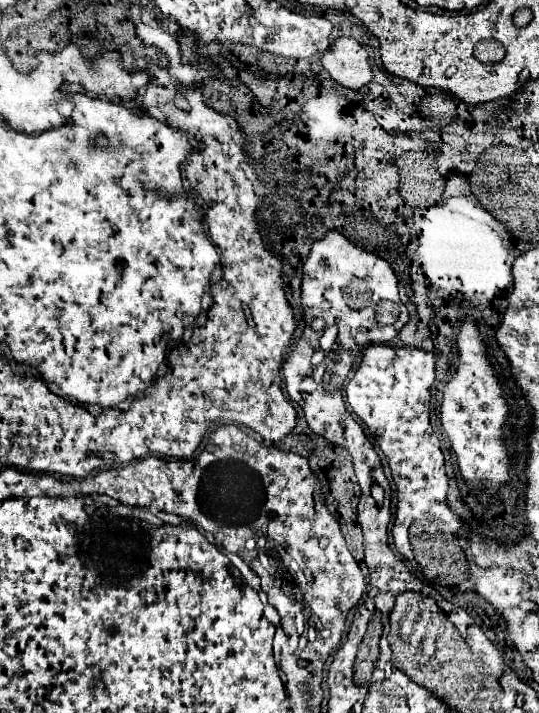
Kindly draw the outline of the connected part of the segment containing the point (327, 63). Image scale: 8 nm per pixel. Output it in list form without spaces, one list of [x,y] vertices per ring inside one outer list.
[[[339,37],[321,57],[323,67],[339,85],[347,89],[361,89],[373,79],[367,63],[367,51],[353,37]]]

